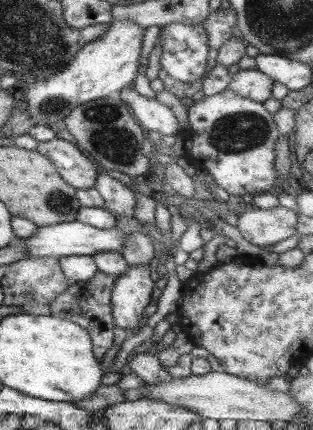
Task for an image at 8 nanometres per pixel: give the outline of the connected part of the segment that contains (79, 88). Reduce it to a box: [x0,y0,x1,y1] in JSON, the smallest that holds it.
[21,19,144,126]

